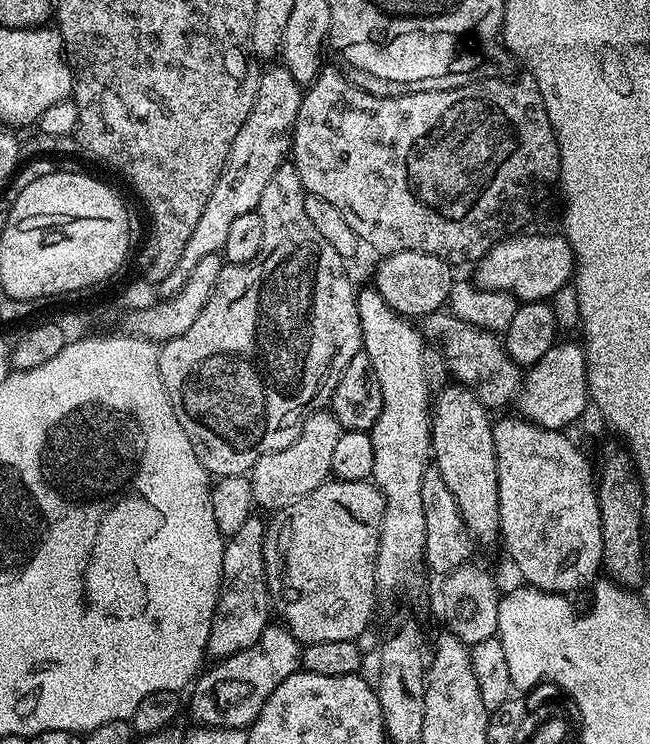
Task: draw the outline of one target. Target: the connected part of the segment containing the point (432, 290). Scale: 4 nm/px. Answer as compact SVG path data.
M422 251L387 253L379 260L381 262L374 274L374 287L395 312L409 318L423 318L439 311L447 303L449 291L454 283L453 269L447 261Z

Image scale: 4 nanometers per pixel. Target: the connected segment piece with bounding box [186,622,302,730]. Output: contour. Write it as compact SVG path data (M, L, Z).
M280 622L269 623L254 646L217 659L212 669L209 667L196 677L190 688L192 701L186 704L186 712L192 715L191 723L206 728L251 728L262 706L266 706L266 698L301 667L301 651L302 645L290 629Z

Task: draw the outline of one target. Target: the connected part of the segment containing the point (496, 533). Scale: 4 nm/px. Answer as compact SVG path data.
M459 382L449 383L439 389L434 396L434 407L430 412L432 421L432 450L434 466L442 474L442 482L450 489L450 494L460 507L462 518L474 538L485 540L486 543L497 543L500 540L500 507L498 506L498 470L496 469L496 455L494 454L493 421L488 420L489 409L476 396L475 391L464 387Z

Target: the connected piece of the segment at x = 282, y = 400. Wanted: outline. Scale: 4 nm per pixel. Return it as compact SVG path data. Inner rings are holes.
M291 162L281 164L274 174L274 178L270 178L270 182L266 182L266 190L262 190L260 199L258 211L262 218L262 250L258 250L255 258L245 264L225 263L224 269L218 274L218 282L214 286L206 306L202 306L202 312L198 314L198 318L194 318L194 324L190 326L190 330L186 330L186 334L178 334L178 338L163 341L160 348L160 377L166 386L166 394L174 406L174 414L178 418L182 430L186 430L186 438L190 438L190 442L194 446L194 450L198 454L198 462L202 462L205 470L216 478L243 476L251 473L260 456L290 446L290 442L294 442L297 433L295 427L288 428L292 416L298 415L297 417L299 417L301 414L307 413L315 405L312 403L315 402L316 395L323 390L324 383L327 380L328 383L335 382L342 374L342 370L346 370L350 358L354 358L354 354L362 351L362 330L356 305L357 289L352 288L352 280L348 277L347 270L344 269L345 257L340 256L338 250L334 250L334 246L330 246L330 242L326 242L326 238L322 238L322 234L318 234L314 222L310 222L310 218L306 215L305 195L295 166Z

